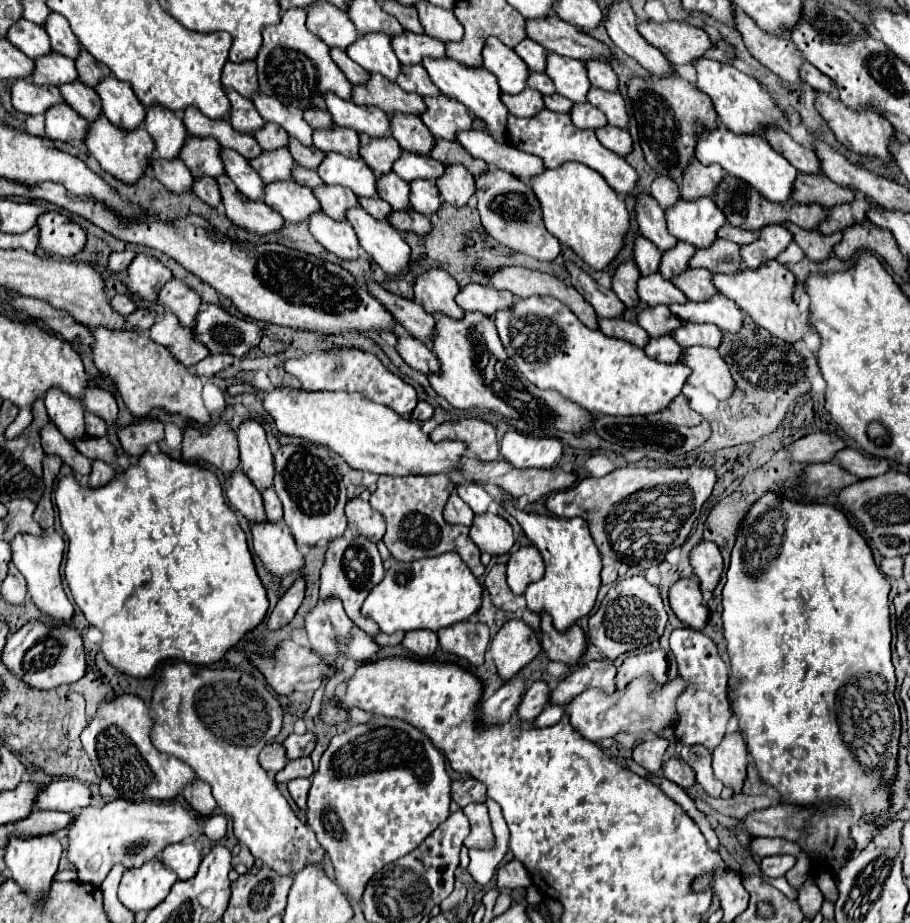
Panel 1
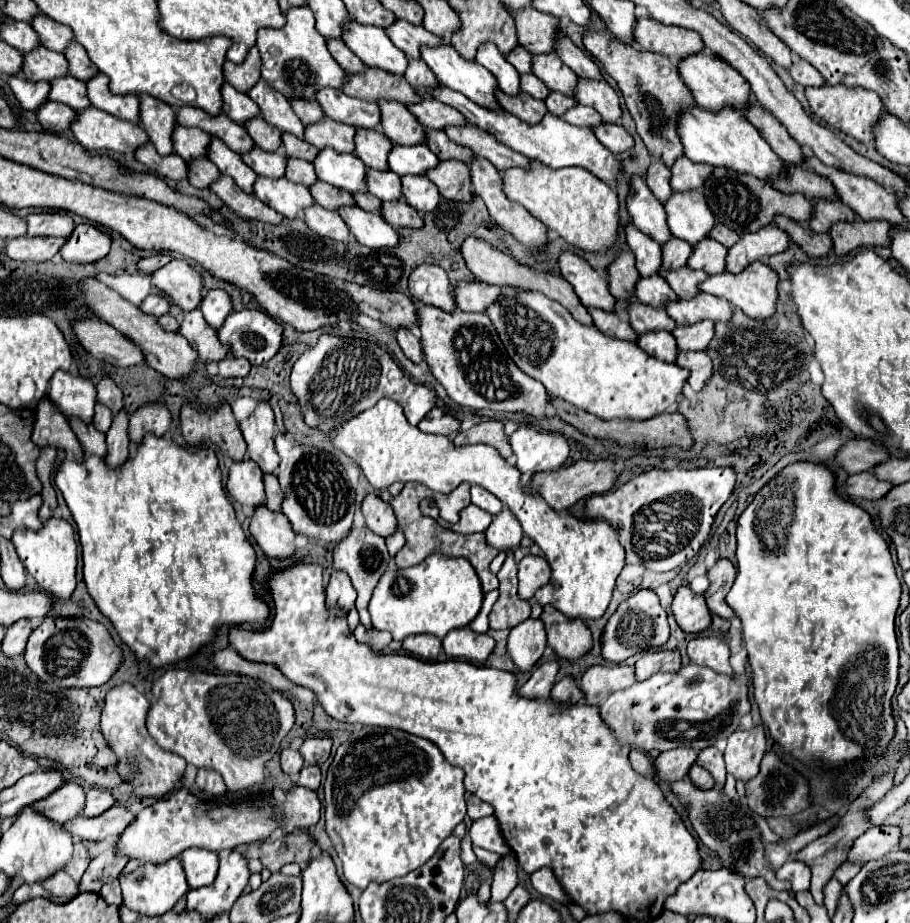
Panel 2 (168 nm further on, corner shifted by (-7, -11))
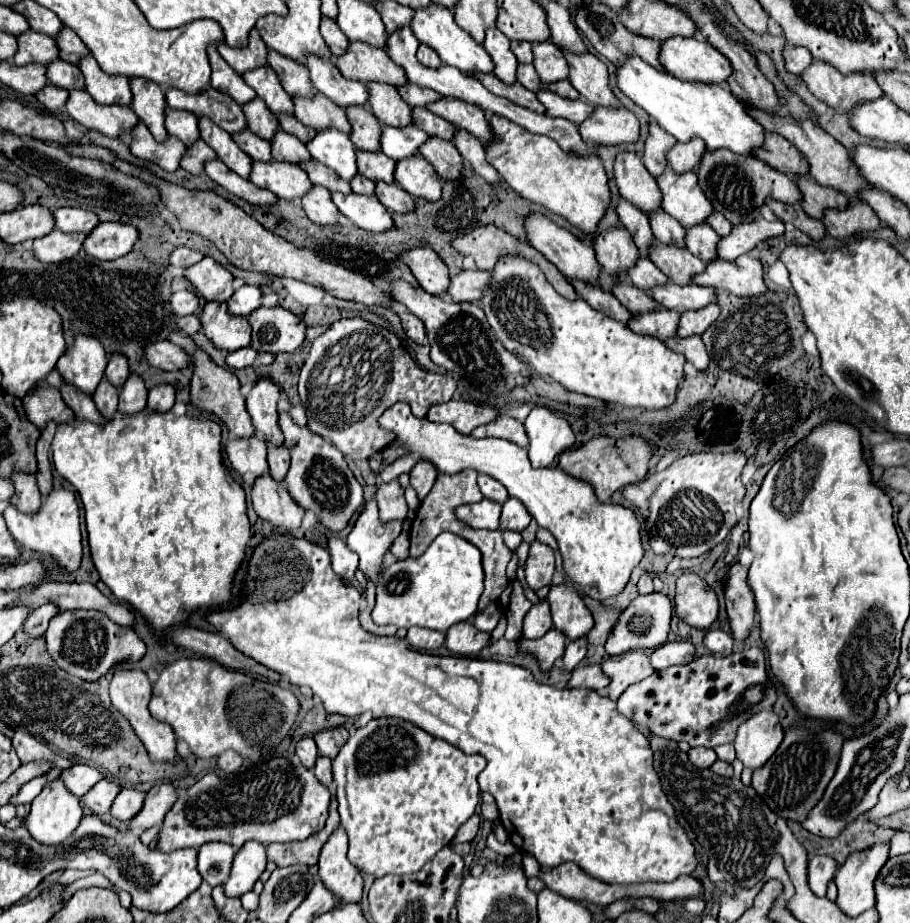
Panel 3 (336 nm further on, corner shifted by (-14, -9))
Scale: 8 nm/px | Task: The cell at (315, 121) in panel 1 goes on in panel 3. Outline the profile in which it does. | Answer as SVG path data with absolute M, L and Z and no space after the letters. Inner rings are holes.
M268 50L268 64L276 70L284 90L290 96L308 98L314 94L314 86L310 84L310 78L308 78L308 68L304 64L292 58L284 58L276 50Z

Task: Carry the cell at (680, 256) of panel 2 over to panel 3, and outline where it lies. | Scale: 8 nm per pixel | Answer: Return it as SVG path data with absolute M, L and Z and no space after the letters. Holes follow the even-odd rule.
M662 208L650 212L650 226L654 236L664 244L684 246L684 228L676 218L666 214Z

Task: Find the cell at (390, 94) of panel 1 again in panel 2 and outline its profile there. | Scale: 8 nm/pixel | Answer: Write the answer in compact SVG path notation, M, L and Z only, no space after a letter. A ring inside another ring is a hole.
M367 68L365 76L349 76L349 84L343 90L351 98L379 102L379 100L395 100L405 106L419 104L421 98L409 88L403 76L389 76L377 68Z

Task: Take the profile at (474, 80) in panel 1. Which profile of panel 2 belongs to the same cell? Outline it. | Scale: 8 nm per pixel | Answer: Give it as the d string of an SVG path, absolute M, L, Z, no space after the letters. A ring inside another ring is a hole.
M451 44L441 48L421 48L421 60L433 70L441 86L465 94L477 106L495 112L501 110L501 104L497 104L495 98L495 90L499 88L497 80L477 62L461 60L461 56L453 52Z

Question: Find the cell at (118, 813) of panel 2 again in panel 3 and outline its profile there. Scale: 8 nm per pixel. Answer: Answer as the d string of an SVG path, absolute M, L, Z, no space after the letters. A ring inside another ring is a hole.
M160 782L156 786L152 786L152 790L148 792L148 798L144 802L144 810L140 810L140 814L136 814L136 818L132 818L132 822L128 822L130 830L136 828L152 828L152 826L160 826L164 822L164 816L168 814L168 810L174 806L176 802L176 786L172 782Z

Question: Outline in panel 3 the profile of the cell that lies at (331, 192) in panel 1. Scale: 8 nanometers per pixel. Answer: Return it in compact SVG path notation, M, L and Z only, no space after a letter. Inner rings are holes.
M300 162L300 168L308 174L312 184L320 184L324 188L328 188L330 192L344 192L350 194L350 184L346 180L342 180L334 170L330 170L328 166L320 164L320 162Z

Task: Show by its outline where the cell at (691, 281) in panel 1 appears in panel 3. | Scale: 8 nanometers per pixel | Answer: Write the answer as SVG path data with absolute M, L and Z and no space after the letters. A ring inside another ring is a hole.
M652 240L652 248L648 250L648 258L668 276L674 284L690 284L692 276L704 270L704 262L690 254L686 248L662 244L658 240Z

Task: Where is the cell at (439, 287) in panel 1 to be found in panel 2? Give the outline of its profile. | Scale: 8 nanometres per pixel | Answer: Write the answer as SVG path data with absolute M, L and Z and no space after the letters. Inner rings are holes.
M429 264L415 268L409 276L409 292L419 302L441 308L445 312L453 312L457 308L451 282L443 268Z

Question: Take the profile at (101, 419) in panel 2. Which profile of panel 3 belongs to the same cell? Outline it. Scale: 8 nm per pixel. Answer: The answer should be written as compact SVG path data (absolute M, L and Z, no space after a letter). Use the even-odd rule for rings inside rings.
M106 378L98 384L98 388L92 394L92 400L96 402L96 408L100 410L100 414L104 418L112 418L112 414L118 408L118 388L114 384L110 384Z

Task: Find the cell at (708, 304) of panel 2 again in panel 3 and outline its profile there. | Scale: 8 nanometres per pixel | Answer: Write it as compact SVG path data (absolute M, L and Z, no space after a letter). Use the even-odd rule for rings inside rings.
M666 282L662 286L654 286L650 290L650 296L664 308L674 308L678 312L684 310L700 310L708 302L714 302L714 292L712 288L698 286L698 284L672 284Z

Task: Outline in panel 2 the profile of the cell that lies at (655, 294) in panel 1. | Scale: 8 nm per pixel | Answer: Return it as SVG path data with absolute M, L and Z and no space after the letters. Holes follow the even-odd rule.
M649 276L649 278L641 278L635 286L635 296L639 302L647 304L647 306L653 306L653 308L659 308L659 306L665 306L667 302L675 302L679 300L677 294L669 288L667 280L663 276Z

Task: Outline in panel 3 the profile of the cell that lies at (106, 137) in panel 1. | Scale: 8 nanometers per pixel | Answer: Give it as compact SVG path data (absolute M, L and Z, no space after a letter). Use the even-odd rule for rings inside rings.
M72 90L66 102L68 114L88 130L98 130L106 136L118 138L138 124L130 106L104 106L98 104L86 90Z

